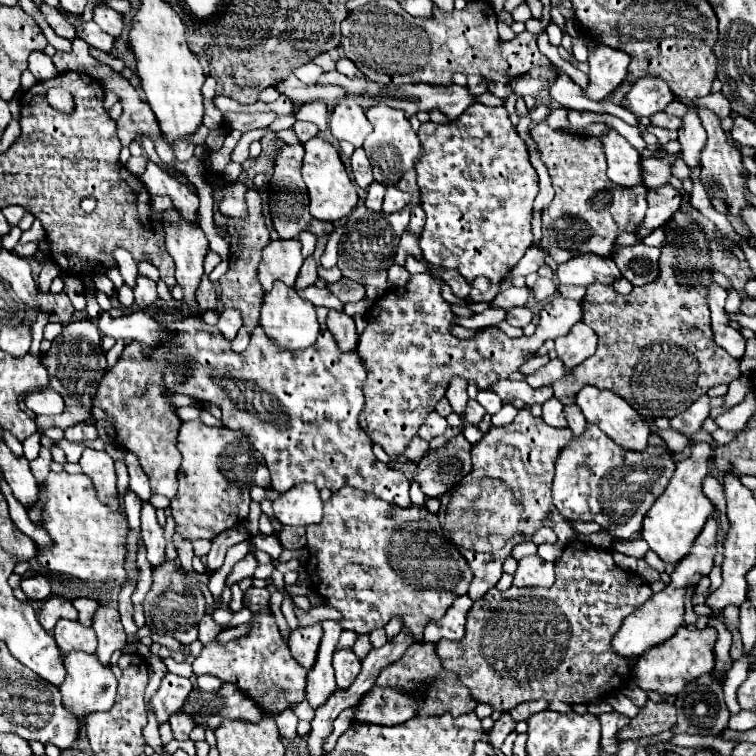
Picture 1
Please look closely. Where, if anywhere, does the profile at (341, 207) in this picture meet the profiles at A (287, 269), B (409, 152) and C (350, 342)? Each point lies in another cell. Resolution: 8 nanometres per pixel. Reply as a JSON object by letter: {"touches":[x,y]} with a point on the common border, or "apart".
{"A":"apart","B":"apart","C":"apart"}

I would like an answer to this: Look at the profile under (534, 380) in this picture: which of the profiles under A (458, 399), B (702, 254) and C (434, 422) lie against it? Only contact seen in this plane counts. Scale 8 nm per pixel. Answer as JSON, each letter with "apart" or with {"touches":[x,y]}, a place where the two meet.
{"A":"apart","B":{"touches":[562,378]},"C":"apart"}

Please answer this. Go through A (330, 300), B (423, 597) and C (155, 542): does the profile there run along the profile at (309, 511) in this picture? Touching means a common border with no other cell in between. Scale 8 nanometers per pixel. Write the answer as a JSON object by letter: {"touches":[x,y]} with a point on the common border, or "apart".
{"A":"apart","B":{"touches":[321,517]},"C":"apart"}

